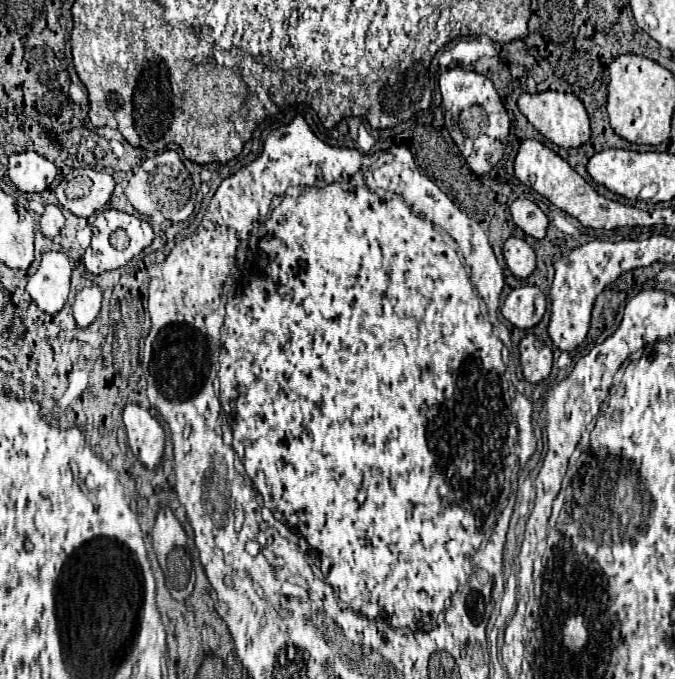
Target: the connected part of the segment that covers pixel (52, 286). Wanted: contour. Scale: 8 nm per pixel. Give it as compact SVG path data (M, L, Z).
M47 251L35 275L27 283L27 293L45 313L57 313L67 303L71 265L65 253Z

